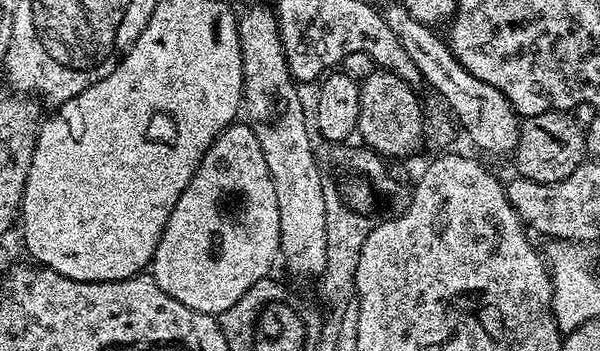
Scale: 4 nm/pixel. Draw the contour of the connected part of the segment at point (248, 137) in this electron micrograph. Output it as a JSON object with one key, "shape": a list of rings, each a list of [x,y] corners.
{"shape":[[[236,123],[211,144],[189,187],[185,187],[181,199],[177,199],[157,243],[149,273],[155,278],[157,287],[161,287],[165,295],[173,295],[177,303],[185,303],[185,307],[193,311],[218,315],[233,307],[253,283],[264,280],[275,261],[277,265],[280,235],[277,195],[273,192],[269,167],[265,167],[265,155],[261,155],[261,143],[257,143],[257,135],[253,135],[250,125]]]}

